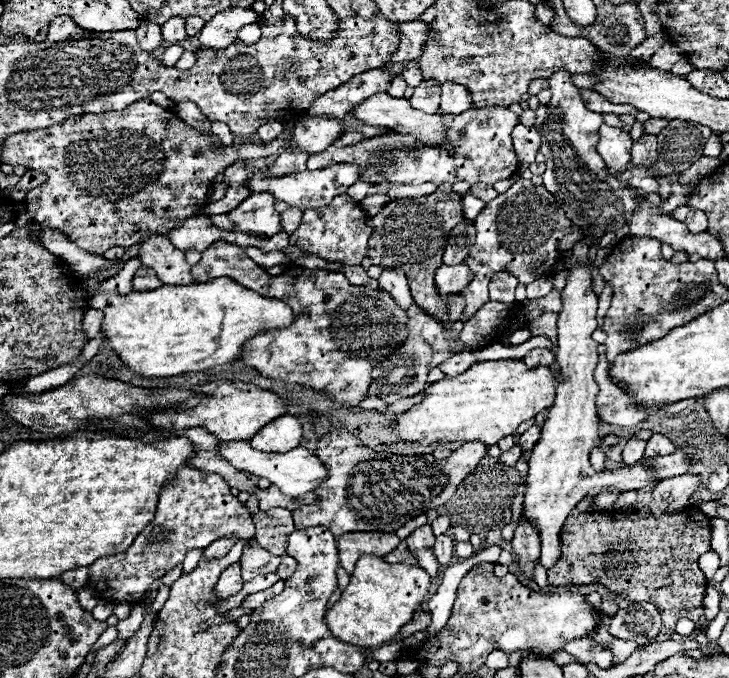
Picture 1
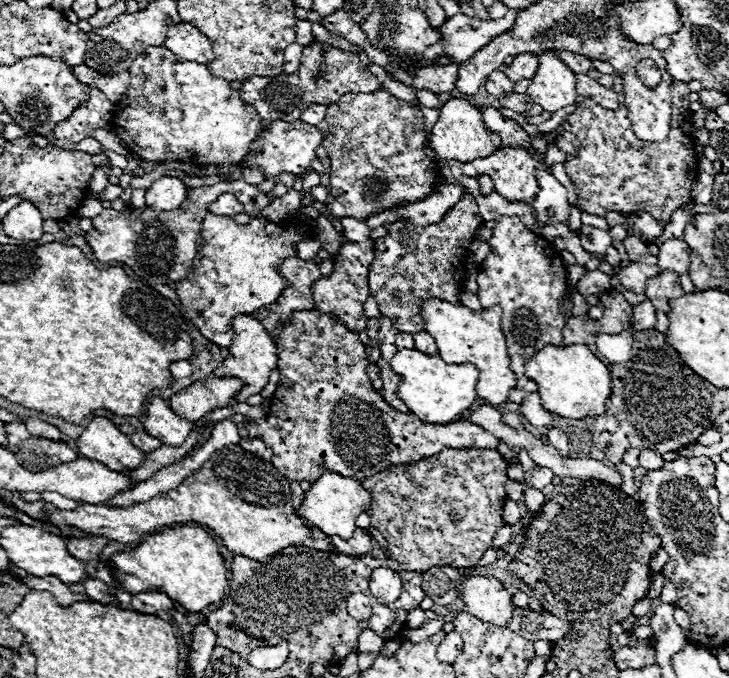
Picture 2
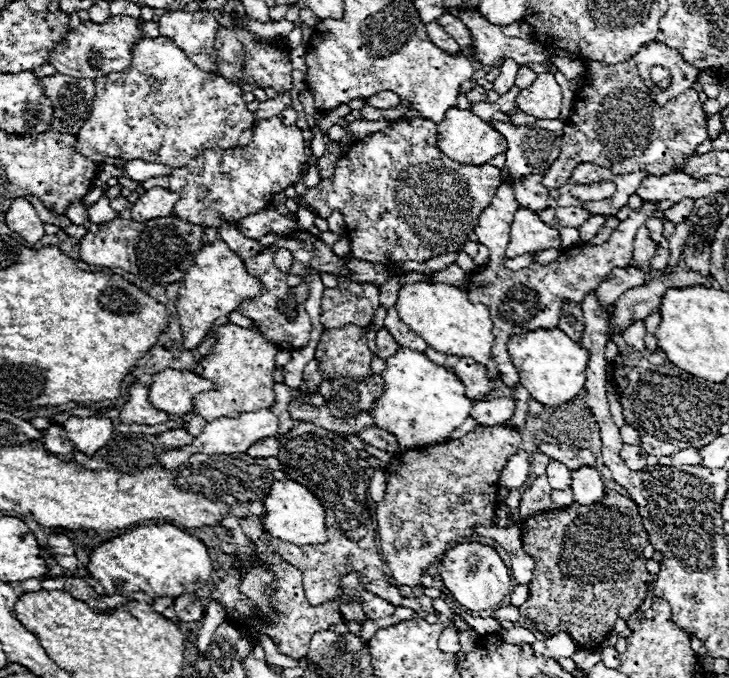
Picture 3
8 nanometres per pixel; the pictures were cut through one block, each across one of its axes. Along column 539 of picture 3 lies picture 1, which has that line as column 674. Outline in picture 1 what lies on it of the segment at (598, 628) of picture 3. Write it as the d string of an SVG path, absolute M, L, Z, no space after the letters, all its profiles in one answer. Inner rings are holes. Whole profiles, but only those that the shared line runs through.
M646 506L632 512L578 512L574 510L566 524L562 526L562 556L548 570L548 582L560 584L606 584L608 592L620 592L632 602L652 602L662 614L662 636L674 632L676 620L686 616L694 620L696 626L706 626L708 620L702 608L702 598L706 592L706 578L698 568L698 558L710 550L710 518L698 510L698 506L688 506L676 514L652 516Z

